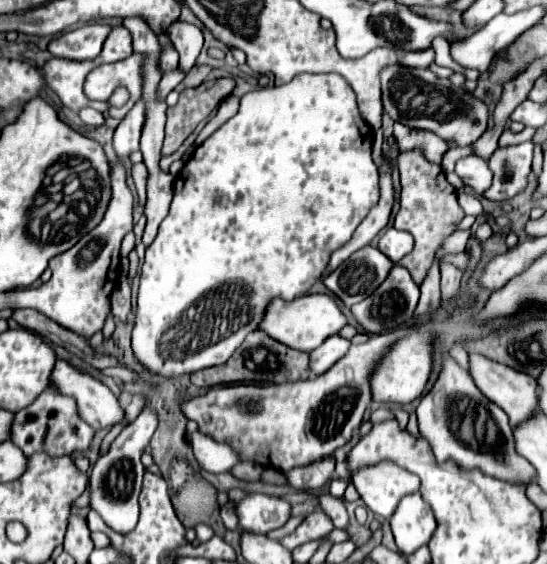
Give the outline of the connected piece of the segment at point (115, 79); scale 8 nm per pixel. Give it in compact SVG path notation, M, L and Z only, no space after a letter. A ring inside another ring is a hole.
M132 54L130 58L126 58L126 60L122 60L112 64L104 64L92 72L90 72L84 82L84 94L90 100L108 100L110 98L110 94L118 88L118 86L124 86L124 88L128 88L128 92L130 92L130 100L122 106L122 108L110 108L108 110L108 114L112 116L112 118L118 118L118 120L122 120L126 114L128 114L128 110L136 104L136 100L140 98L140 90L142 90L142 78L140 78L140 64L142 64L142 56L138 56L138 54Z

